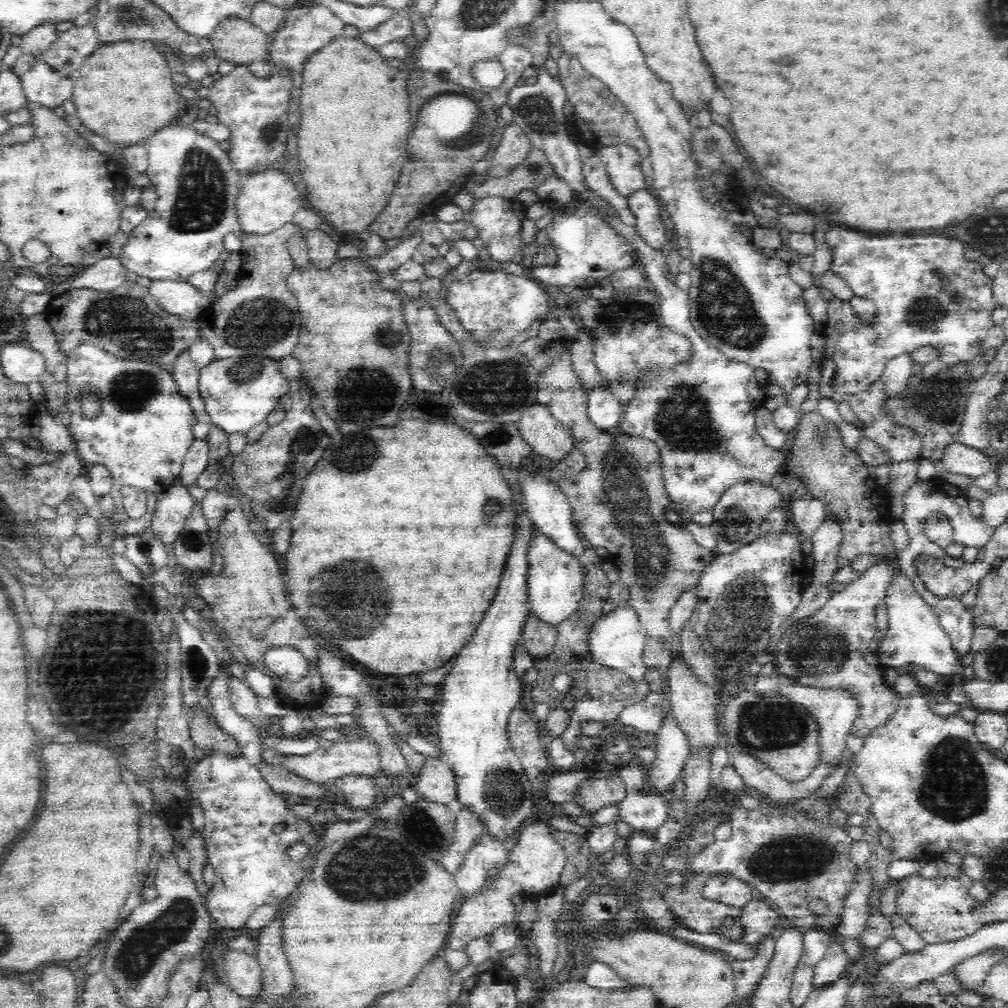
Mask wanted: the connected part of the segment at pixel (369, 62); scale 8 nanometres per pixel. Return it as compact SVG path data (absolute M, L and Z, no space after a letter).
M345 36L332 41L320 52L313 54L305 64L300 96L296 107L300 110L297 125L297 157L299 173L307 198L320 212L322 222L333 228L339 242L348 240L346 234L361 234L364 237L372 222L387 207L403 172L406 158L406 138L410 122L407 81L410 74L398 72L389 66L373 48Z

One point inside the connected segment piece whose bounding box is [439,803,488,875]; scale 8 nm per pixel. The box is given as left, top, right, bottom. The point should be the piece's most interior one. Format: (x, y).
(468, 824)

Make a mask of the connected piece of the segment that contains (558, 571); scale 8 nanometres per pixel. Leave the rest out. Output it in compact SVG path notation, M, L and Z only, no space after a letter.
M542 536L536 537L531 547L530 577L528 577L531 616L538 617L544 624L557 627L578 610L583 597L582 569L576 557L561 552Z

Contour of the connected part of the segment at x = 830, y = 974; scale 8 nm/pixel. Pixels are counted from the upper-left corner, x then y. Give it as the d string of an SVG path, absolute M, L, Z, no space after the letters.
M830 945L820 962L817 962L812 972L812 988L821 991L833 987L846 972L846 966L851 960L844 954L840 945Z

